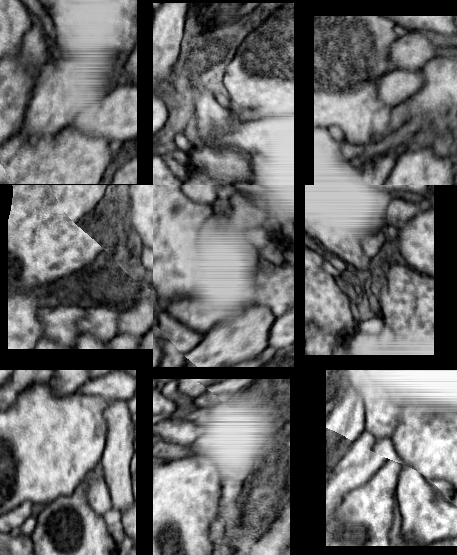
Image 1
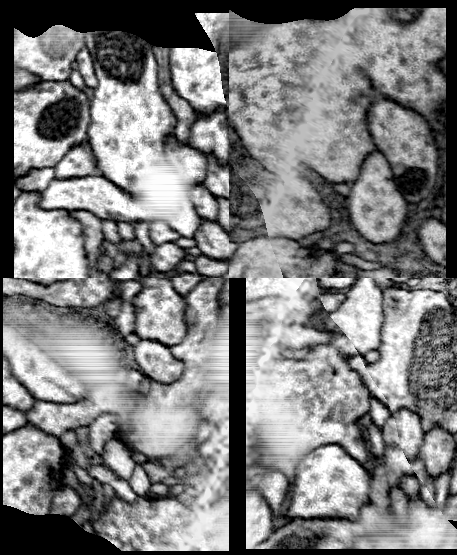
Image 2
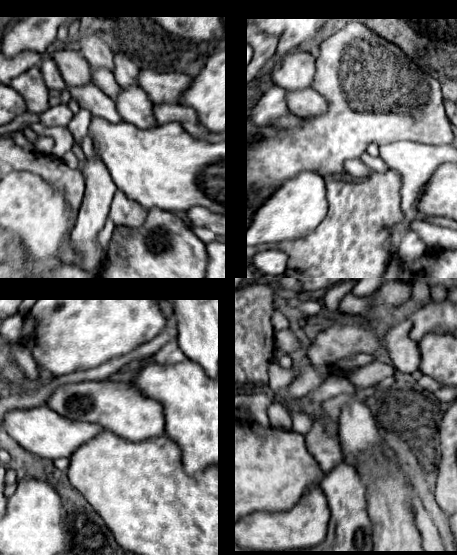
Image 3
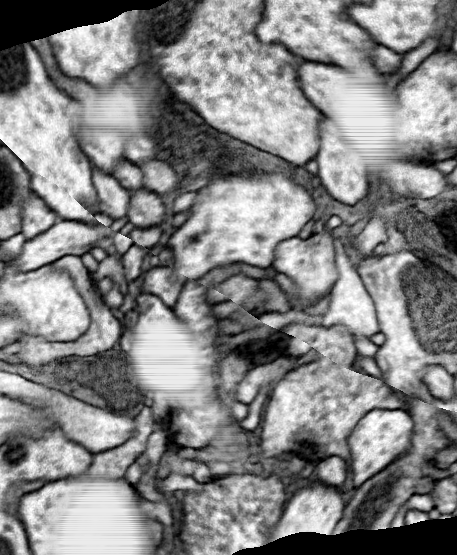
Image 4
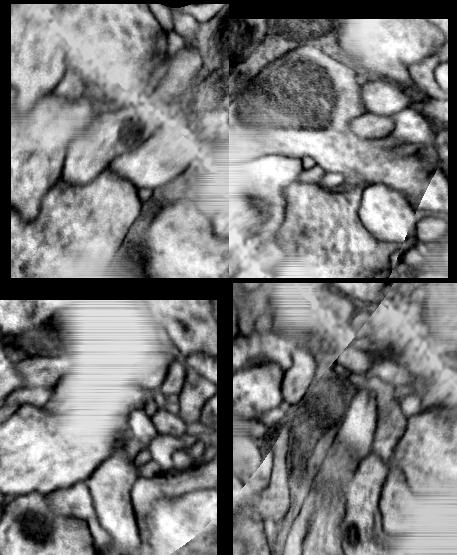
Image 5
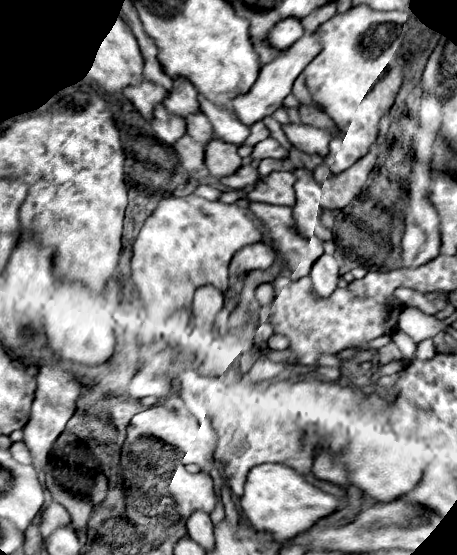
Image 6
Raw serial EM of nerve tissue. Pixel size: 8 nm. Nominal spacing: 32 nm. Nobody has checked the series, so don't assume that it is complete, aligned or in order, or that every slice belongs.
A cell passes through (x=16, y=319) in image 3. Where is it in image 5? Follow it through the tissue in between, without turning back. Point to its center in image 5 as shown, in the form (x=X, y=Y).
(x=175, y=43)

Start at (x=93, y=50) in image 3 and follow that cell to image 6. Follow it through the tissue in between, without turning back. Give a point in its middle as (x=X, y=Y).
(x=189, y=148)

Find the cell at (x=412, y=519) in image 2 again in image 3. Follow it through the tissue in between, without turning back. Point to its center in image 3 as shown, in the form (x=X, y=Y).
(x=271, y=105)

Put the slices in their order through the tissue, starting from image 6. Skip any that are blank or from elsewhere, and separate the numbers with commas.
6, 1, 2, 4, 5, 3

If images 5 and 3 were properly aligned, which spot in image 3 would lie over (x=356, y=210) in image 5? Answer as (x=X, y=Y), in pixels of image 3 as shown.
(x=331, y=202)

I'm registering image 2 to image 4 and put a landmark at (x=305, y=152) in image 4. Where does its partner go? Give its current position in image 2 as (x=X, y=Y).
(x=343, y=176)

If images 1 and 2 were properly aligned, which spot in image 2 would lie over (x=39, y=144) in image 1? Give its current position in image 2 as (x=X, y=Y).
(x=356, y=105)

